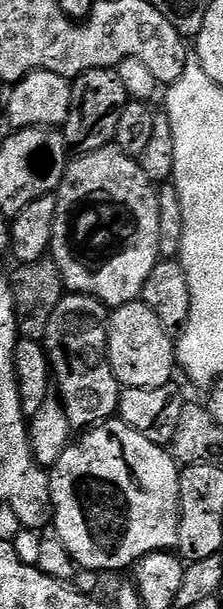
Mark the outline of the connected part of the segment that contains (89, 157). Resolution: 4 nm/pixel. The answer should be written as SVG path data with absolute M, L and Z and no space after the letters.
M114 147L98 149L96 153L82 154L78 159L80 161L73 162L72 160L66 166L63 181L54 194L55 218L53 219L53 231L51 232L50 260L53 262L54 268L57 270L64 286L71 293L84 294L94 299L99 305L111 305L110 307L128 305L131 301L140 300L143 288L145 287L145 279L149 279L153 267L159 264L161 260L161 254L159 254L159 201L155 198L156 186L142 173L138 160L126 157L124 153L120 153Z

